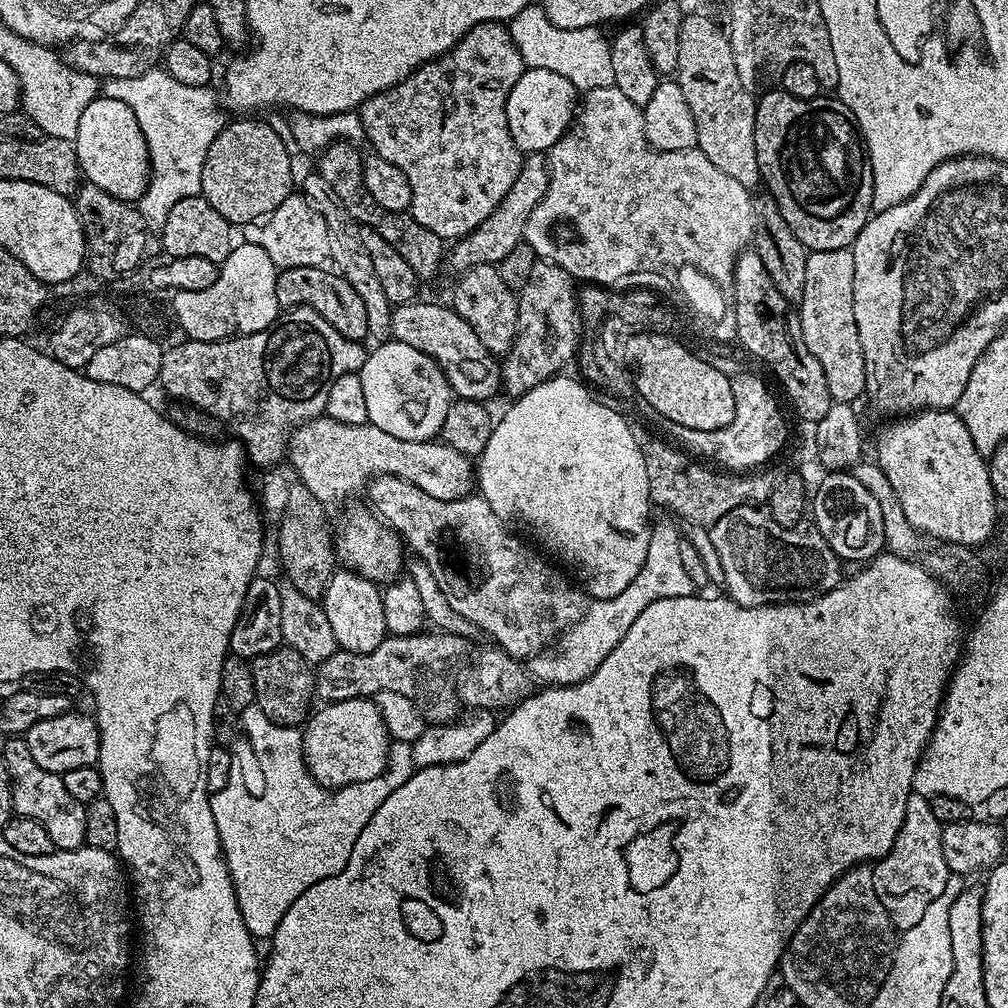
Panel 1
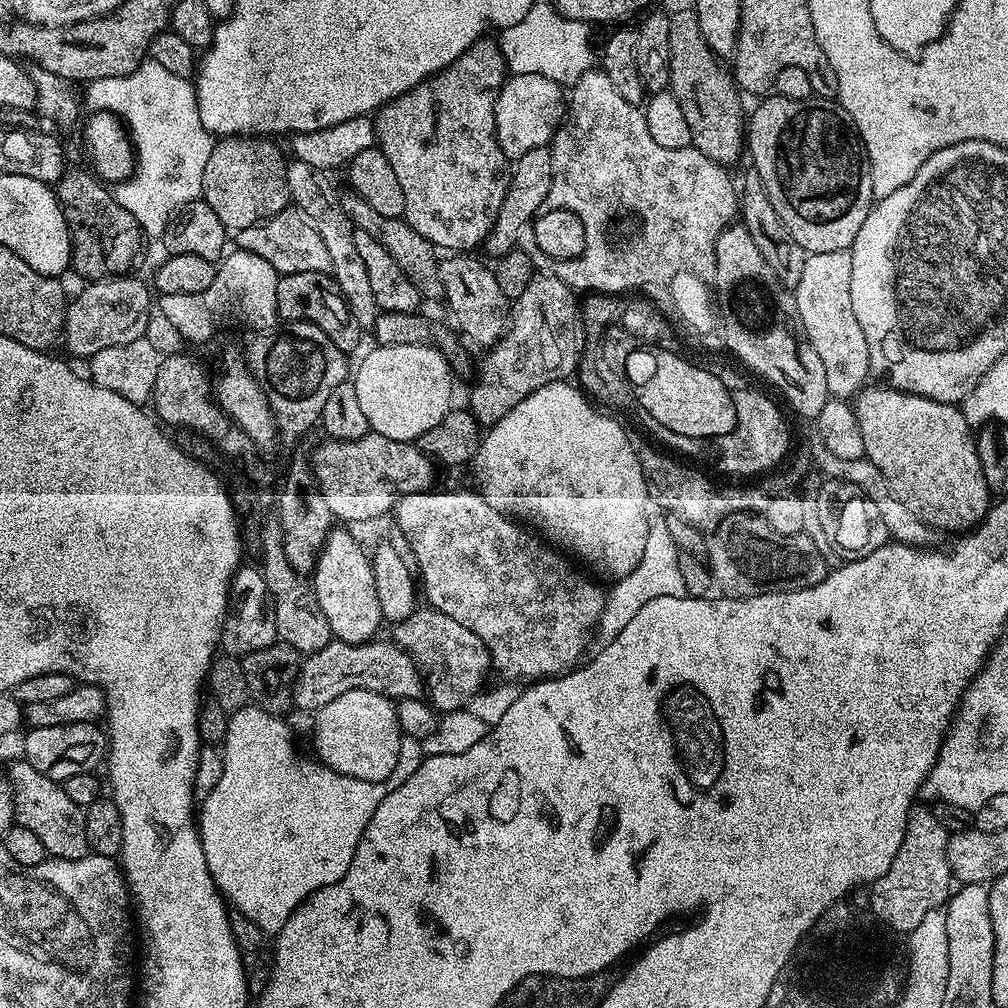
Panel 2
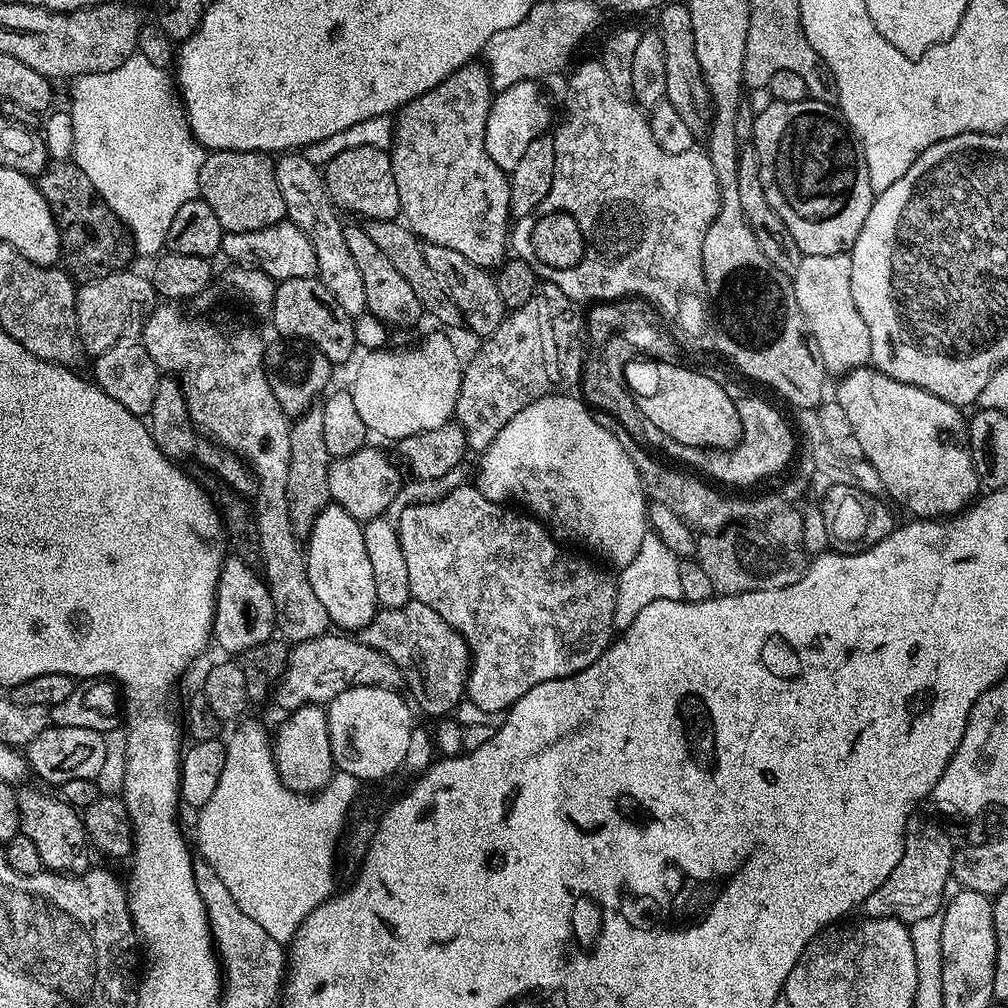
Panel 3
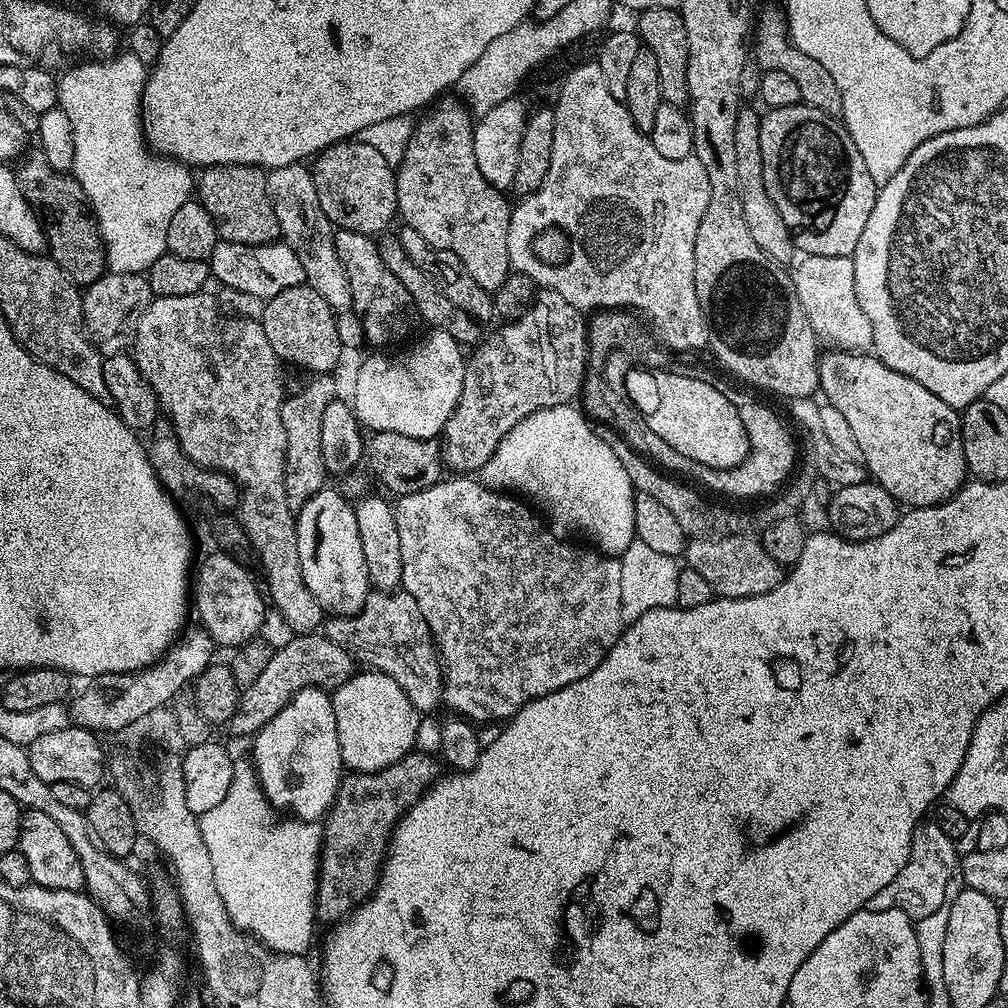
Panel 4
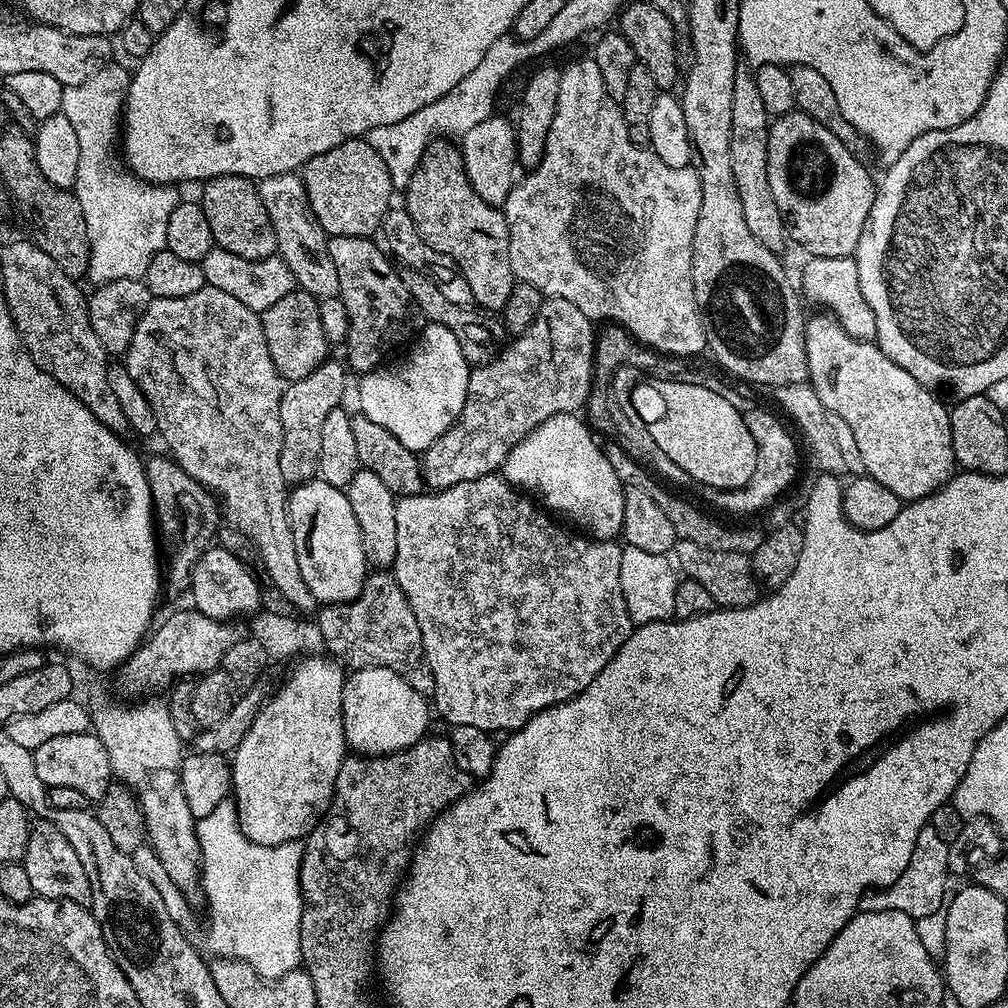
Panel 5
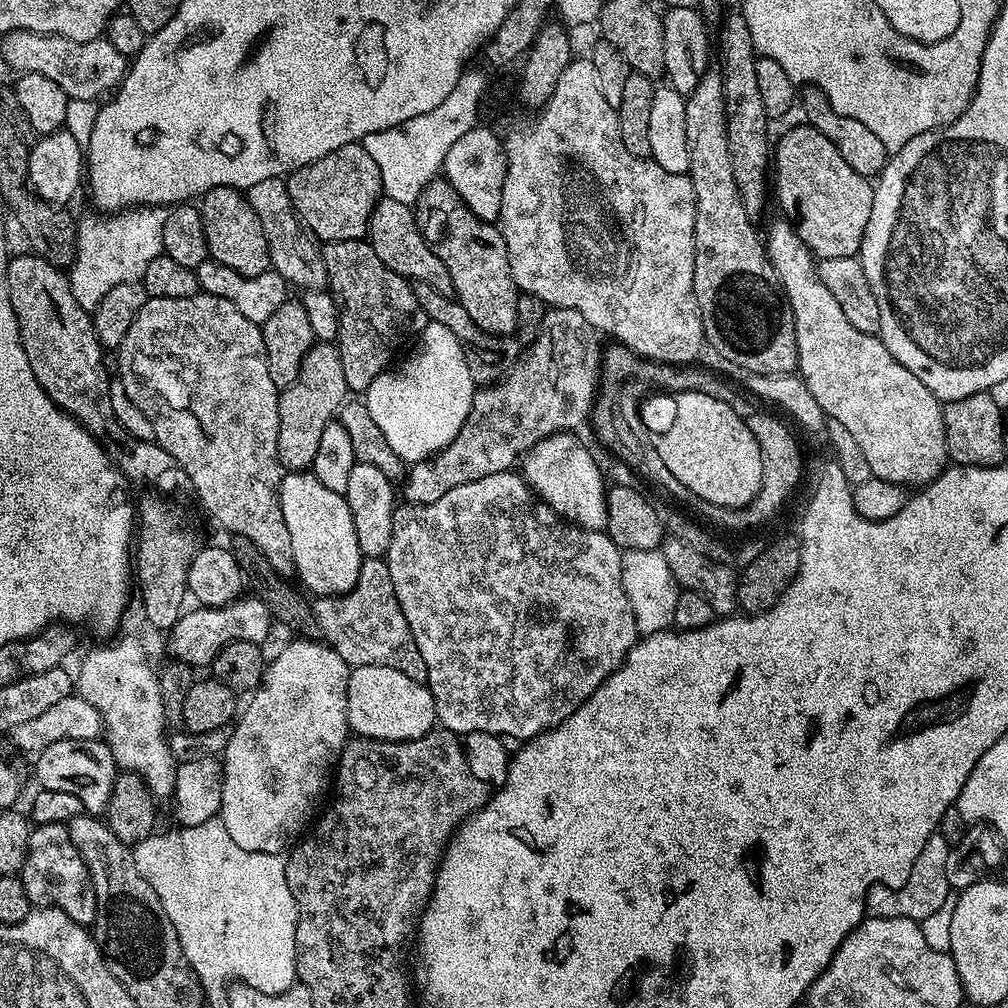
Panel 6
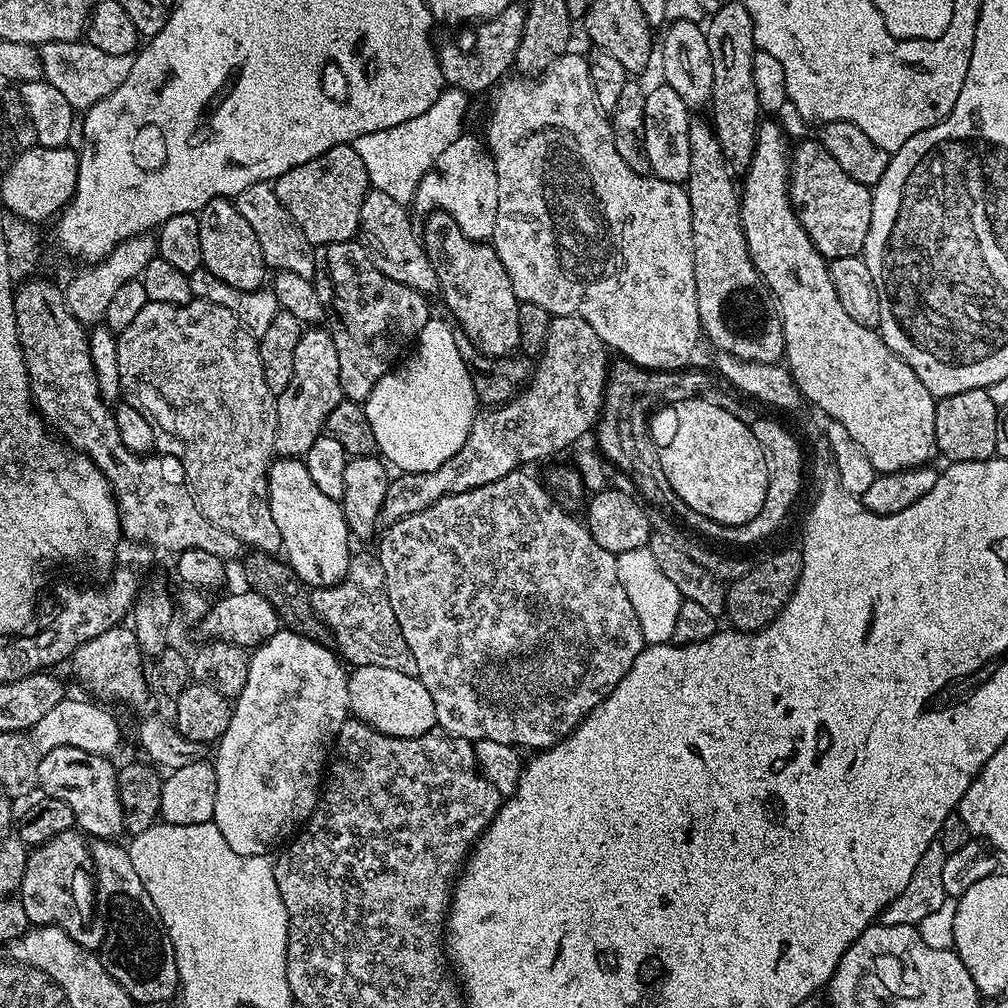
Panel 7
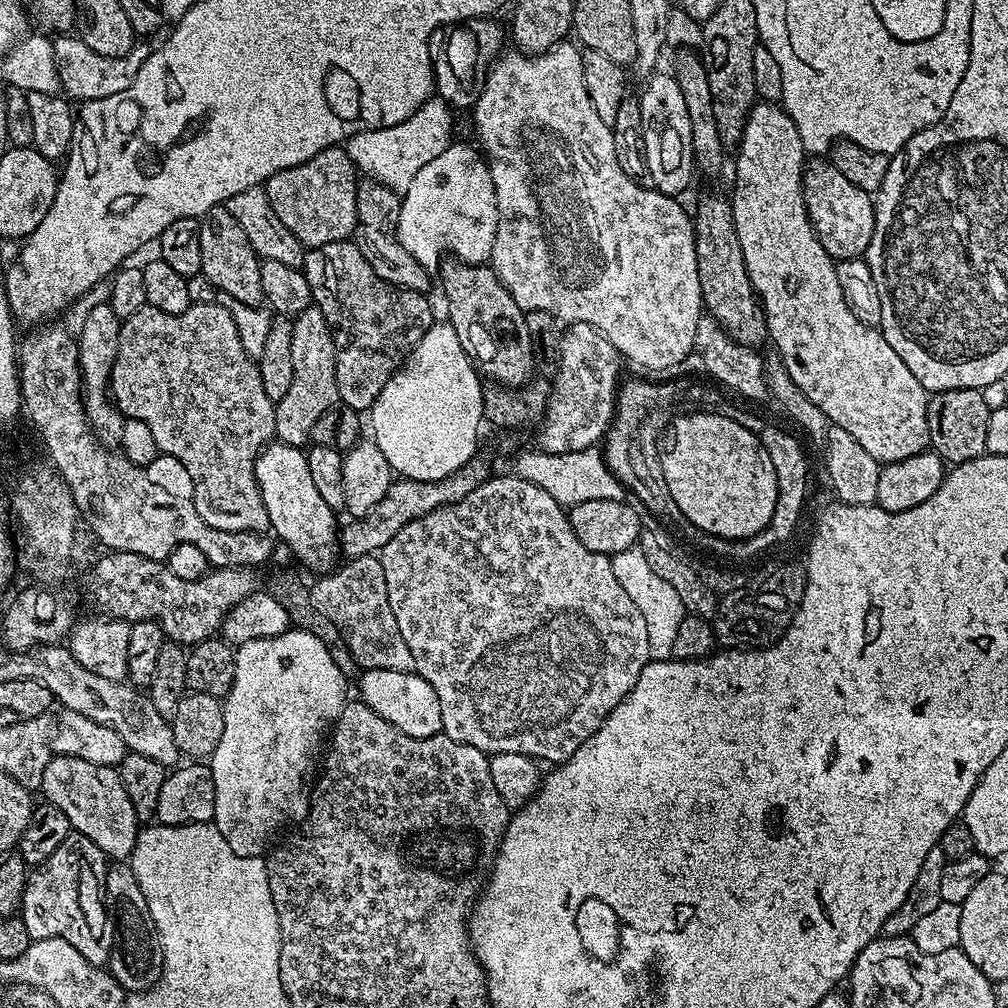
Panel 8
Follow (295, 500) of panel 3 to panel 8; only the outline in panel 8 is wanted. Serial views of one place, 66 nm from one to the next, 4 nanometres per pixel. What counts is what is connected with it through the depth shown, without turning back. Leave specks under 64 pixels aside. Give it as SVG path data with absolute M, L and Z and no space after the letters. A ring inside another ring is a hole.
M310 307L292 320L290 346L290 358L294 361L294 382L290 382L290 390L286 390L285 396L275 401L275 439L281 444L299 448L311 441L318 418L331 413L331 408L340 404L334 338L320 308Z

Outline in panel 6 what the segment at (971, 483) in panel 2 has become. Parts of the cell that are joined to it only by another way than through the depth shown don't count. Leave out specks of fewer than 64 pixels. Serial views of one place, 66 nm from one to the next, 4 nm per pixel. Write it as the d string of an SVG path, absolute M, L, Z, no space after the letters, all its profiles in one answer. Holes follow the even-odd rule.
M779 218L766 232L766 251L768 261L780 280L788 305L794 314L794 338L798 346L798 375L809 387L810 393L821 407L828 420L837 420L850 430L854 442L862 449L866 462L877 480L891 484L923 486L937 480L940 473L949 467L950 461L946 450L946 430L944 429L944 409L941 401L936 399L906 366L902 366L886 350L879 335L862 334L850 326L850 318L842 314L838 298L826 290L820 280L817 261L808 247L798 238L795 227L787 219Z

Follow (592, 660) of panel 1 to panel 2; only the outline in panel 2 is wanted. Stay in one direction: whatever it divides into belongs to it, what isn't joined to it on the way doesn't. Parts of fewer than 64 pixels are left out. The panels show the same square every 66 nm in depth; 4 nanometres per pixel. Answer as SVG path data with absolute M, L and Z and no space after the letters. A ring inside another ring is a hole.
M656 518L649 519L648 529L646 530L646 547L642 549L642 558L630 574L619 577L616 584L607 593L602 618L598 625L599 635L604 635L605 641L614 639L618 634L622 634L622 629L630 623L630 618L646 606L654 598L678 598L679 596L688 595L686 585L682 582L682 573L678 570L678 558L680 557L680 547L674 542L670 534L667 519Z

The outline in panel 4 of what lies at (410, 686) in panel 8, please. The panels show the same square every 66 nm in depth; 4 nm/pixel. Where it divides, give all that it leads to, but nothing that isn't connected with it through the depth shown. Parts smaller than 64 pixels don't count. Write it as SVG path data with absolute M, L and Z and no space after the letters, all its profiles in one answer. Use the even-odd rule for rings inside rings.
M375 670L360 671L331 693L334 718L338 722L338 746L342 750L345 769L377 772L416 748L422 716L394 678Z

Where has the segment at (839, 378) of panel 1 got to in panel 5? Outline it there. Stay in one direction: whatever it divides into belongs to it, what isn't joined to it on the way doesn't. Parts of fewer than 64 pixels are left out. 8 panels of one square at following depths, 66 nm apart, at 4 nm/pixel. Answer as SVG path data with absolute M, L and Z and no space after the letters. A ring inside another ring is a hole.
M814 256L805 259L804 269L798 276L798 284L803 295L808 296L816 304L821 304L821 309L827 310L835 320L855 340L875 341L876 323L874 322L874 310L866 302L862 294L862 282L858 280L858 266L852 256L839 256L838 258L826 258Z

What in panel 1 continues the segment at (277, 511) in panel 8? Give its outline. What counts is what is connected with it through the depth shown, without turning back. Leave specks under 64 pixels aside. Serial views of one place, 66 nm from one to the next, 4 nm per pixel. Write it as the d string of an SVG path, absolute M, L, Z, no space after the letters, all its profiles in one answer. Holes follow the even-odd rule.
M347 570L333 571L330 582L322 597L322 607L330 627L334 630L337 649L354 654L370 654L382 646L386 630L386 610L382 610L384 601L381 589L356 572Z

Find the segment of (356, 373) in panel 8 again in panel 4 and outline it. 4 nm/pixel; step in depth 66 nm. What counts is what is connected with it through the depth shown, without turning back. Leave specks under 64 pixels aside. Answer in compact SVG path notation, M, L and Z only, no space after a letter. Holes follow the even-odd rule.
M342 228L334 235L334 246L348 275L352 291L351 311L360 320L365 341L376 347L373 349L384 350L387 344L410 335L412 327L418 324L416 307L406 286L402 286L402 282L390 274L390 266L382 262L377 241L371 236L363 236L361 232Z

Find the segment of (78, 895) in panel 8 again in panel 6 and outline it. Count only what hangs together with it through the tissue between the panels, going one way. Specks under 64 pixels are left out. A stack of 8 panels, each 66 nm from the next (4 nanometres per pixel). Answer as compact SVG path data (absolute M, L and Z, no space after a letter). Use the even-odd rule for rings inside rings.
M42 824L32 828L32 833L28 839L28 849L26 850L26 862L23 870L18 873L18 877L24 883L29 902L36 908L57 908L62 910L74 922L85 926L95 925L96 922L96 895L90 874L86 870L86 862L82 862L82 854L70 842L70 834L67 827L59 824Z

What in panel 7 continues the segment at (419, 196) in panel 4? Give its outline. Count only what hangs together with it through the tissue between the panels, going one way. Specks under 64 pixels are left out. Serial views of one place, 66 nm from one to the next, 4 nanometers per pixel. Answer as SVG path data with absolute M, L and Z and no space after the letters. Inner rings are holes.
M433 210L427 213L425 220L428 221L424 224L424 232L422 228L422 243L440 279L439 295L444 296L445 306L452 311L451 319L458 325L459 331L480 345L484 355L497 358L511 357L520 347L518 310L521 301L517 300L514 294L514 286L510 286L510 274L506 274L506 266L502 266L496 249L491 243L477 242L464 236L458 222L454 222L454 218L448 212Z

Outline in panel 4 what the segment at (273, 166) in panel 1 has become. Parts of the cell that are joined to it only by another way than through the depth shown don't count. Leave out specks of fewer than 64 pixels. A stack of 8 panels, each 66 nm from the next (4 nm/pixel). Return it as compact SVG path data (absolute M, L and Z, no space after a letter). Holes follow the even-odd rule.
M215 164L199 175L198 199L206 206L210 218L214 218L219 239L239 244L271 244L280 236L278 218L268 197L265 169L249 164Z

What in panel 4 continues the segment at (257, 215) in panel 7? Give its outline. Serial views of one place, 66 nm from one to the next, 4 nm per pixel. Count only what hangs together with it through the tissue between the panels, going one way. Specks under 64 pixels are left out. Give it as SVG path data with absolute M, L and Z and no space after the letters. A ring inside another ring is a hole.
M307 163L278 166L267 173L268 197L278 218L280 236L289 244L302 262L302 270L308 287L314 289L334 310L348 310L352 307L352 291L346 270L338 258L334 246L334 226L326 218L318 202L318 190L314 190L314 178Z

